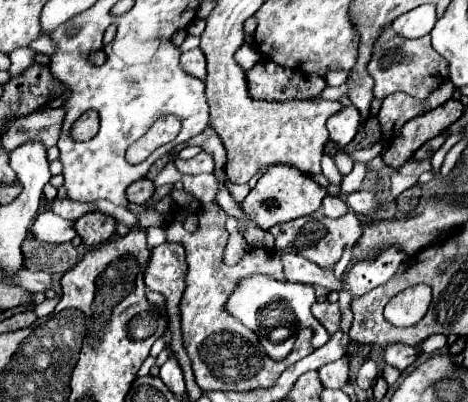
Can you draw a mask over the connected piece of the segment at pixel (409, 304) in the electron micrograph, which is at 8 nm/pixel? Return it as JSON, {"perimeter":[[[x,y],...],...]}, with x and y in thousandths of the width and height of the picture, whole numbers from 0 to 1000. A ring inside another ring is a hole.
{"perimeter":[[[891,709],[848,729],[823,759],[823,794],[844,813],[874,813],[887,808],[908,779],[921,754],[921,714]]]}

